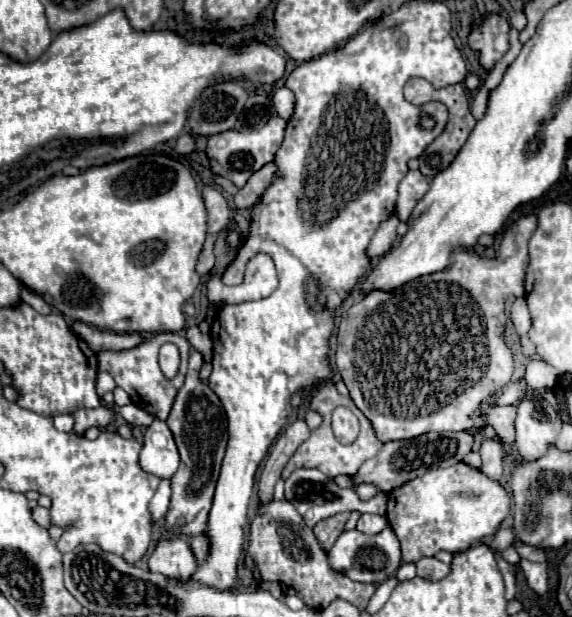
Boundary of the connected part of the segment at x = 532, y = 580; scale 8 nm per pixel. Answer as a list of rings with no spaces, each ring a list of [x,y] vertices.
[[[520,559],[520,567],[526,575],[528,585],[541,596],[548,591],[548,565],[547,563],[534,563],[528,559]]]

